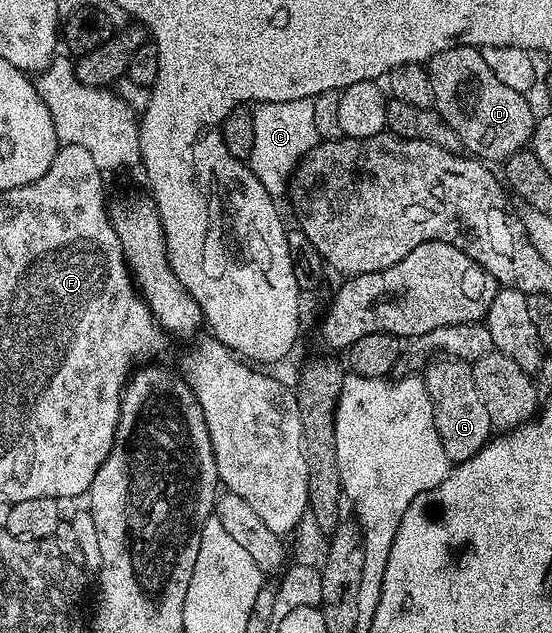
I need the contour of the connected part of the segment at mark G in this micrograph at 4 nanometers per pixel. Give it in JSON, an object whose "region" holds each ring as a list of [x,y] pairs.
{"region":[[[450,357],[432,359],[435,360],[428,365],[427,372],[422,372],[421,378],[429,393],[429,401],[433,405],[437,437],[452,464],[464,463],[491,442],[491,418],[485,409],[485,401],[481,401],[481,393],[477,393],[477,385],[471,372],[472,364]]]}

